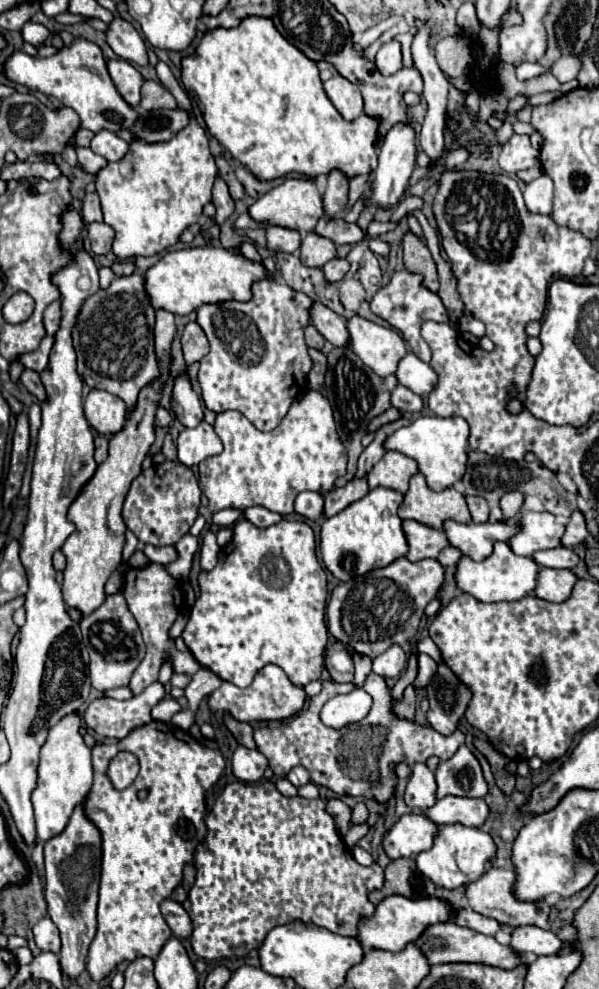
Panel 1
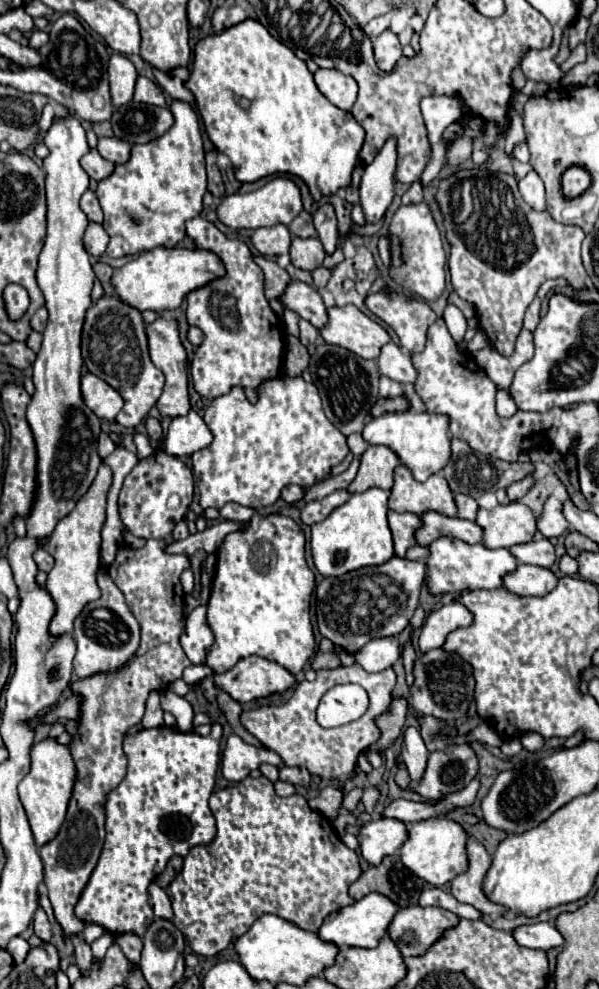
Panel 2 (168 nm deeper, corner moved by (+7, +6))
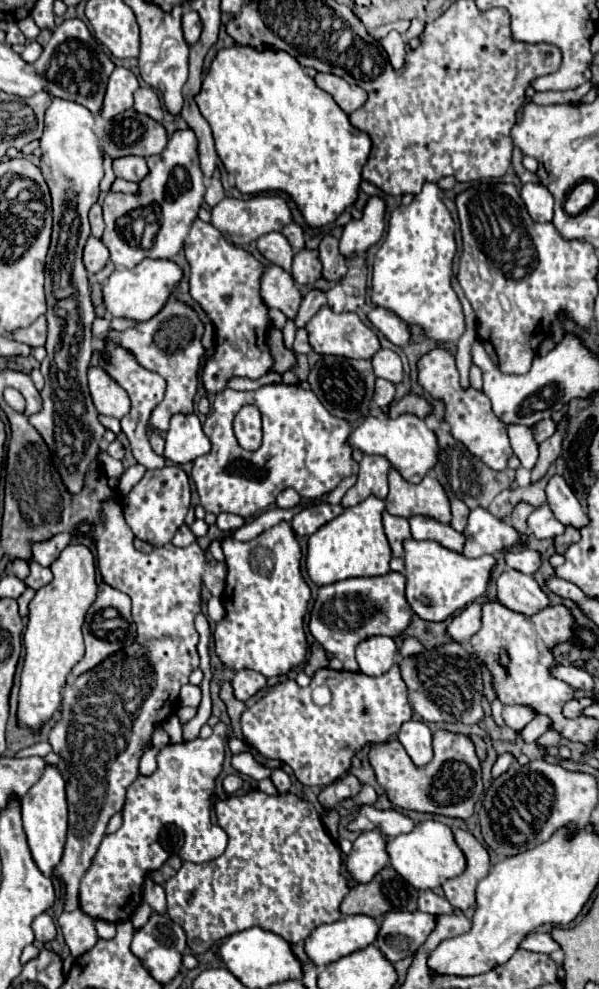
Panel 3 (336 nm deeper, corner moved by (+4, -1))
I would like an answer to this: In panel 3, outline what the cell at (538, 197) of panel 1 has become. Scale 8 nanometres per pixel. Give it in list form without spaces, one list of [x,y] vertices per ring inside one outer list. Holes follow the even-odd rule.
[[[526,183],[526,185],[522,185],[520,195],[522,195],[522,201],[524,201],[524,205],[526,205],[526,209],[534,221],[538,221],[538,223],[552,221],[554,199],[552,199],[550,191],[546,191],[546,187]]]

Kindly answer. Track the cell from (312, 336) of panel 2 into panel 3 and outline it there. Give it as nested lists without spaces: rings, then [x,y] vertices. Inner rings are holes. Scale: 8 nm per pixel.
[[[298,329],[296,331],[296,341],[292,347],[296,353],[310,353],[310,343],[308,343],[308,335],[306,329]]]

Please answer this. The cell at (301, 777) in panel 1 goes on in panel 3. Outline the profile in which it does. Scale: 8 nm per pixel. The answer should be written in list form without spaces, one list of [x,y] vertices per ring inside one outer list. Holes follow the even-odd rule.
[[[272,769],[270,779],[272,779],[274,787],[278,789],[278,793],[288,793],[288,789],[290,789],[292,783],[290,783],[290,777],[282,769]]]

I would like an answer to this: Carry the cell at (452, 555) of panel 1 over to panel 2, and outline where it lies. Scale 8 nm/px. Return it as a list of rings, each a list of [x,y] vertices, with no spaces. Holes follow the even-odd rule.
[[[417,544],[417,546],[413,546],[413,548],[407,550],[407,556],[405,558],[407,560],[421,560],[421,562],[425,562],[429,558],[429,548]]]

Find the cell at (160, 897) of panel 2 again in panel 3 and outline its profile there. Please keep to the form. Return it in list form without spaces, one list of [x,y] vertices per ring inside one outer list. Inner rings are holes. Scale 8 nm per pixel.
[[[150,877],[144,881],[144,887],[142,887],[142,895],[144,899],[150,903],[150,907],[156,911],[156,913],[166,913],[166,893],[164,893],[164,887],[154,883]]]

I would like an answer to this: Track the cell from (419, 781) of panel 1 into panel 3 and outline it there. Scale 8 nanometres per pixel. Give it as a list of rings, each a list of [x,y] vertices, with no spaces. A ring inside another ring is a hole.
[[[406,721],[398,733],[398,741],[416,765],[426,765],[432,759],[432,731],[424,721]]]

